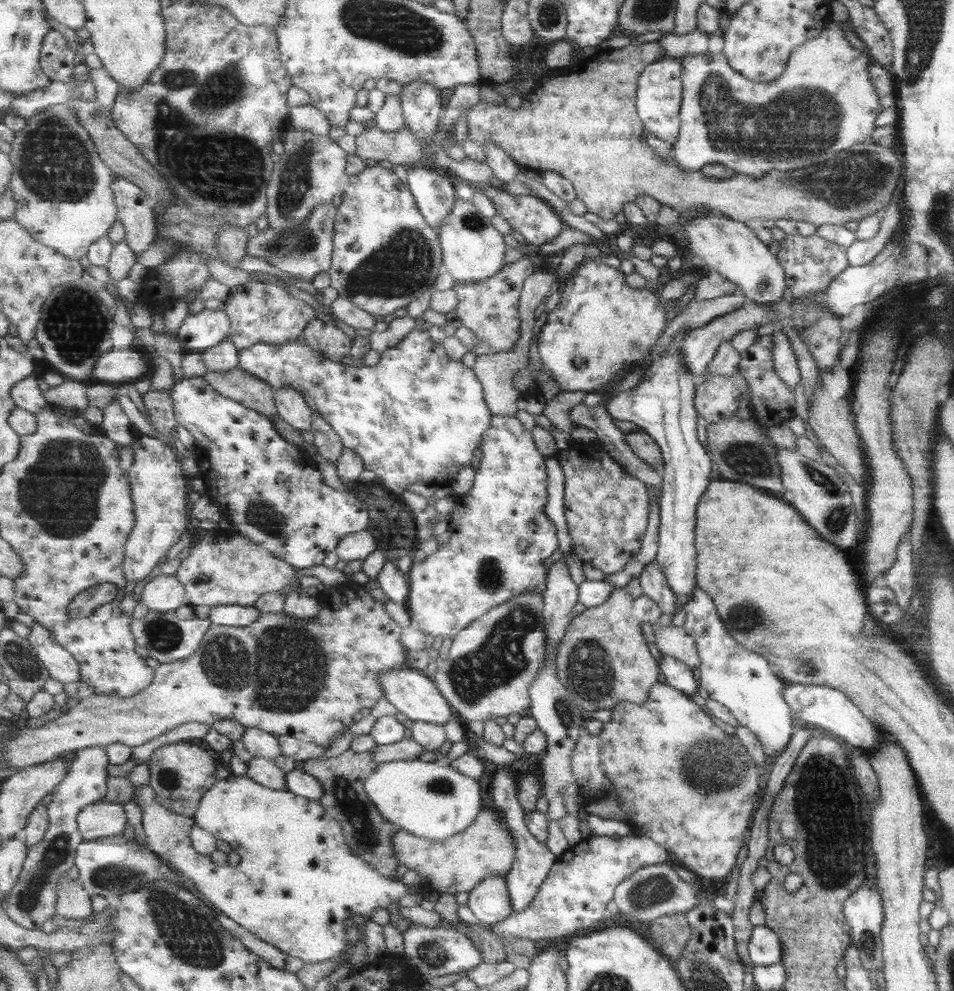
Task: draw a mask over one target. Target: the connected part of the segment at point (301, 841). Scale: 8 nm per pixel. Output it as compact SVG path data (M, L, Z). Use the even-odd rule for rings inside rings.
M231 774L218 780L205 793L195 817L175 814L163 806L150 784L138 788L136 804L142 809L141 827L147 846L153 852L173 864L194 883L196 890L229 918L256 933L261 940L301 958L306 964L323 964L342 954L347 946L346 920L350 923L351 913L371 916L377 908L389 908L399 902L414 887L386 877L357 856L349 848L341 824L320 801L297 796L288 789L269 788L246 774ZM195 824L226 841L240 855L239 864L216 864L209 855L197 852L191 840L191 829Z

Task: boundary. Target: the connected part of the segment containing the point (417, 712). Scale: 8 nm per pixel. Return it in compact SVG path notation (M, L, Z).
M403 665L390 671L385 671L380 676L381 686L385 689L385 698L397 709L398 715L411 721L429 722L429 724L447 724L449 720L462 722L453 711L452 706L441 694L440 689L424 671L418 671Z

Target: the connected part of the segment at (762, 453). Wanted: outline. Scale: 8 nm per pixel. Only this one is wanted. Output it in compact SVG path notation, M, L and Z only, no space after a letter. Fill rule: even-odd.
M734 416L706 425L706 441L709 456L716 464L717 474L725 480L752 485L755 489L773 496L781 496L785 489L781 485L780 468L776 459L774 442L766 435L766 429L759 426L751 417L737 420Z

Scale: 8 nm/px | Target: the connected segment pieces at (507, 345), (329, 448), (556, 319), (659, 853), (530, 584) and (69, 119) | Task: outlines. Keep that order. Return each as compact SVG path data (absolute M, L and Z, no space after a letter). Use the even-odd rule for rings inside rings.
M525 256L517 262L507 265L503 272L489 278L479 280L471 284L456 283L454 291L457 293L457 315L463 326L473 332L475 338L479 338L477 346L471 349L471 353L477 355L499 354L509 352L521 338L521 320L519 319L519 296L522 295L523 282L529 275L535 274L535 266Z
M314 412L312 416L314 423L311 431L313 432L314 444L320 452L321 459L335 465L341 458L341 455L344 454L344 443L339 433L320 412Z
M587 259L570 278L558 286L562 291L560 302L548 314L537 340L542 364L551 372L563 391L604 391L621 369L633 370L636 364L650 354L663 336L661 332L667 326L667 316L660 304L660 298L649 288L630 288L625 282L625 276L623 272L613 266L607 266L601 260ZM574 276L588 280L588 285L583 291L575 292Z
M630 835L627 837L612 838L611 836L589 836L581 840L574 846L568 848L556 860L552 866L549 876L539 887L539 892L528 909L523 912L514 912L509 918L500 922L494 927L498 936L506 938L526 938L543 942L559 936L577 936L587 934L595 928L601 928L608 924L607 922L607 904L614 899L616 888L628 876L631 876L636 870L652 864L663 864L667 858L672 858L671 853L665 850L660 844L657 844L652 838L644 835Z
M493 415L489 430L485 432L480 441L481 459L475 464L475 479L471 490L463 496L455 497L455 507L449 515L449 529L452 535L447 543L440 545L434 553L425 557L423 562L414 563L409 572L410 593L407 600L407 612L411 616L413 625L416 625L422 631L430 634L432 637L441 636L441 638L452 638L457 636L464 628L467 628L481 616L488 614L492 608L509 602L522 594L522 592L545 592L548 587L548 572L550 566L545 564L547 558L553 556L553 552L560 548L560 542L555 523L547 516L545 508L548 503L547 491L547 465L546 458L537 450L537 444L533 440L533 434L520 421L517 416Z
M65 102L63 104L50 106L43 112L29 118L27 128L16 132L16 139L14 140L12 151L8 155L16 168L13 179L10 182L10 187L14 192L13 200L16 202L16 214L14 219L21 223L21 226L23 226L35 240L40 241L41 244L48 245L50 248L55 248L58 253L75 260L87 257L89 249L97 243L97 240L101 240L101 238L105 238L105 236L109 235L109 232L113 229L113 224L118 222L119 209L117 208L116 196L112 189L115 172L113 172L111 167L101 158L89 131L79 122L79 119L68 103Z

